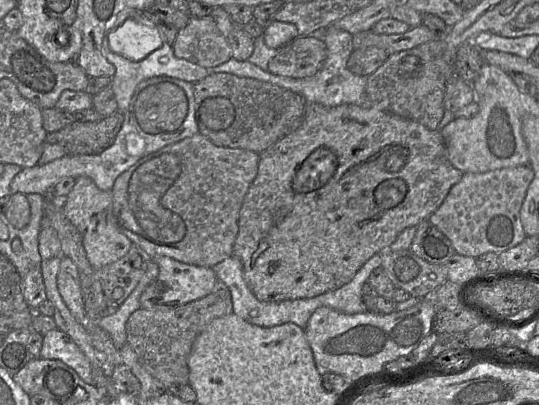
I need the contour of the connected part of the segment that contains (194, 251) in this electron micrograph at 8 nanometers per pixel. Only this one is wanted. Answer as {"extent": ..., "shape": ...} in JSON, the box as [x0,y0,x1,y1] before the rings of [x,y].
{"extent":[111,133,259,267],"shape":[[[197,133],[139,159],[121,173],[111,190],[113,215],[119,230],[154,260],[167,256],[177,261],[213,267],[233,254],[239,214],[258,170],[259,154],[240,148],[218,147]]]}

